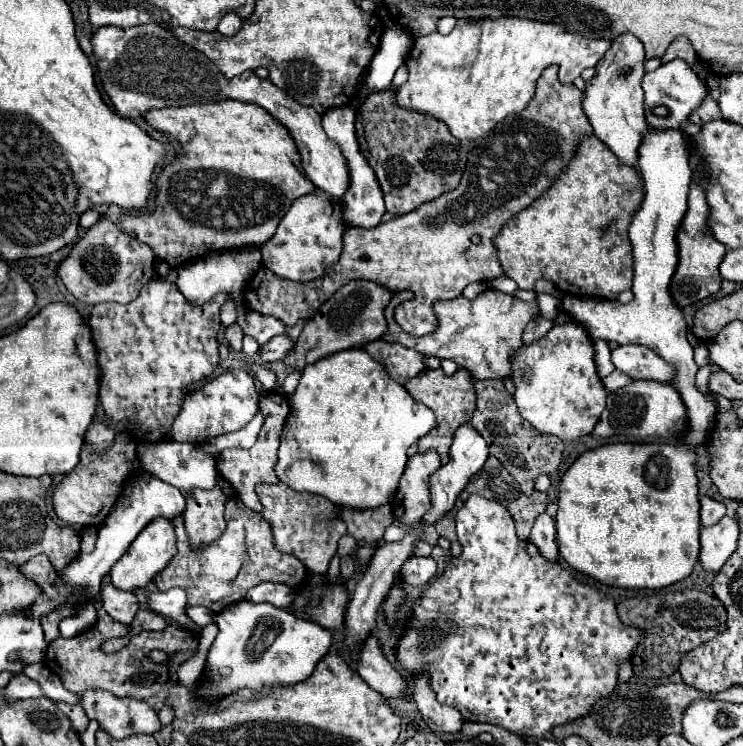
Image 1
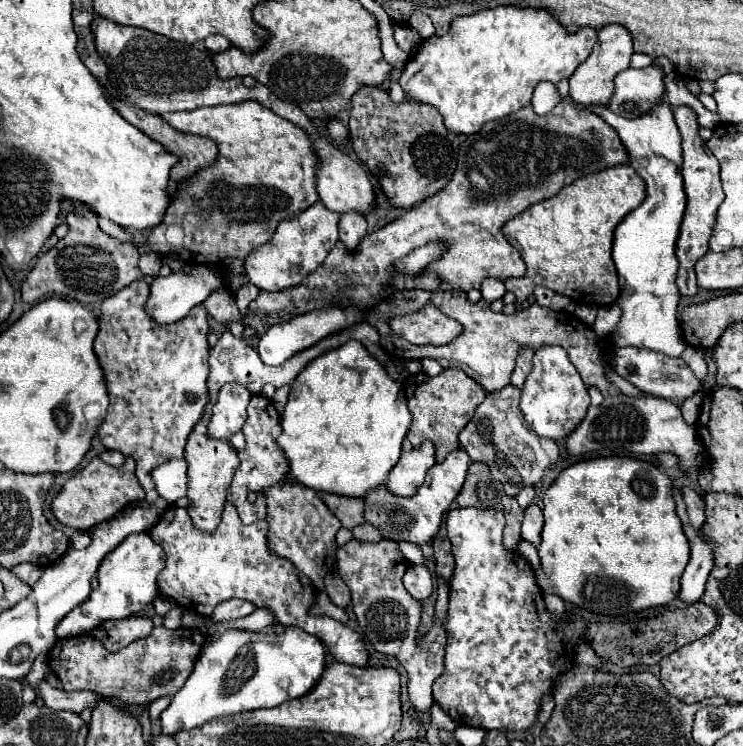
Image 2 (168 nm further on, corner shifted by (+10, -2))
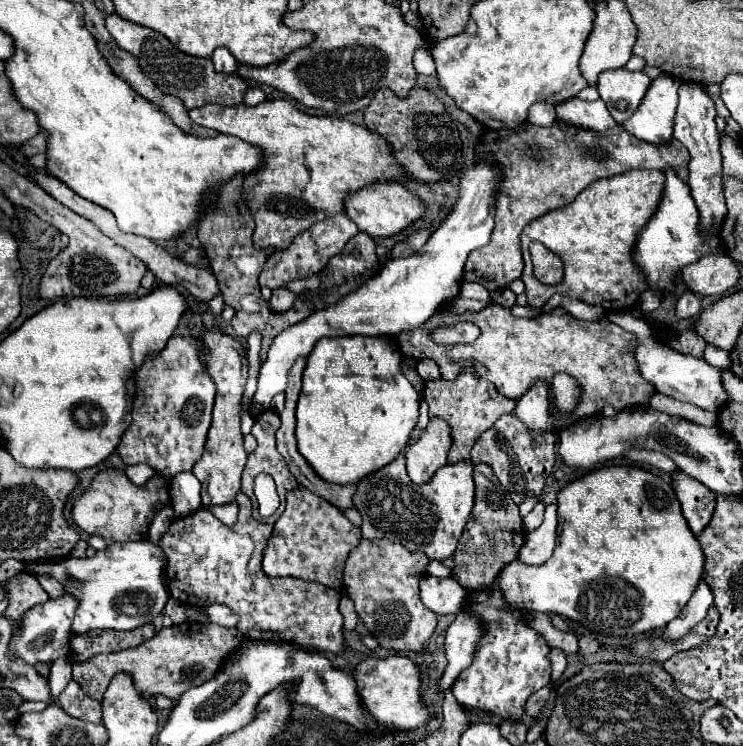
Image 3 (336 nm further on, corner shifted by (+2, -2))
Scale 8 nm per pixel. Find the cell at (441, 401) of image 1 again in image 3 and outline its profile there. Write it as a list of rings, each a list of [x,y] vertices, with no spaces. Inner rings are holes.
[[[462,369],[460,375],[454,381],[446,381],[446,379],[426,381],[422,393],[424,393],[424,399],[430,407],[428,409],[430,419],[438,417],[438,419],[444,419],[450,425],[452,447],[450,447],[450,453],[448,453],[448,463],[470,459],[470,449],[472,449],[474,441],[480,437],[480,433],[490,429],[490,425],[494,425],[494,421],[502,413],[512,413],[514,407],[516,407],[516,401],[512,401],[508,397],[502,397],[494,389],[494,385],[480,379],[474,373],[474,369]]]

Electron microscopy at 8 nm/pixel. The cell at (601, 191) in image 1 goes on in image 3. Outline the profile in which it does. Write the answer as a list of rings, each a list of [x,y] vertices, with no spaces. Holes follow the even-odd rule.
[[[628,171],[610,179],[598,179],[588,185],[570,205],[544,213],[522,229],[522,253],[528,305],[542,307],[554,293],[580,299],[590,305],[602,305],[606,311],[622,311],[634,307],[640,293],[646,291],[642,273],[632,263],[632,245],[642,225],[658,207],[664,187],[660,171]],[[540,241],[546,249],[560,255],[564,263],[564,279],[558,285],[544,285],[532,273],[528,245]]]

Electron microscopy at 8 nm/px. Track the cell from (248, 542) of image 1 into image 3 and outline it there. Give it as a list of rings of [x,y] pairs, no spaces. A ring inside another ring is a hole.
[[[238,493],[238,507],[238,521],[232,527],[220,523],[210,509],[198,509],[196,513],[178,517],[170,523],[168,531],[160,539],[160,547],[168,557],[166,579],[170,595],[182,605],[196,609],[206,609],[214,603],[228,605],[240,615],[240,625],[248,627],[248,639],[294,641],[306,649],[342,655],[346,651],[346,641],[342,631],[344,619],[338,611],[340,593],[322,583],[304,581],[298,577],[268,577],[263,572],[261,563],[264,549],[273,533],[273,525],[258,522],[252,517],[252,503],[244,493]]]

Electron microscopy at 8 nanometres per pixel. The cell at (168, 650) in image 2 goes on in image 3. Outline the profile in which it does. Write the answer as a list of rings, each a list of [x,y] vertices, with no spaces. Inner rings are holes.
[[[184,621],[182,625],[162,627],[148,645],[138,645],[134,649],[124,649],[118,653],[100,653],[86,661],[74,661],[74,681],[86,691],[88,697],[102,701],[104,691],[116,673],[126,673],[132,677],[134,687],[140,693],[148,695],[166,695],[170,699],[178,699],[186,689],[194,685],[202,685],[216,675],[224,657],[232,653],[244,635],[236,627],[222,627],[216,623],[204,625],[198,621]]]

